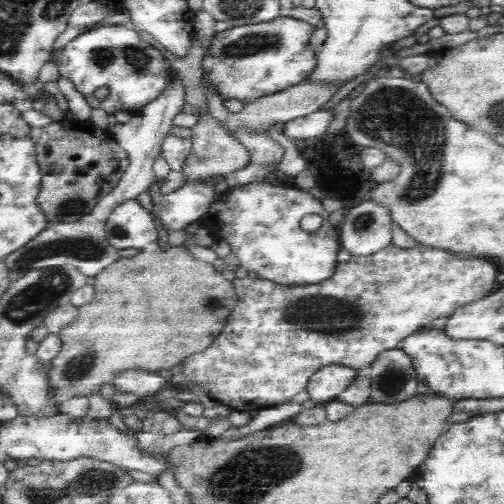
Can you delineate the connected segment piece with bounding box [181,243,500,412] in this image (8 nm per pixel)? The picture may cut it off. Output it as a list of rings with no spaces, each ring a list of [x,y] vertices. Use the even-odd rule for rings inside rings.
[[[391,243],[390,246],[380,251],[372,257],[351,257],[348,262],[336,265],[334,272],[328,278],[322,279],[320,282],[310,283],[309,285],[288,286],[266,280],[266,278],[250,278],[248,276],[233,280],[237,305],[232,309],[232,314],[228,315],[222,327],[222,332],[216,335],[211,345],[206,347],[206,350],[199,351],[186,360],[186,364],[183,366],[186,370],[182,370],[181,374],[187,381],[183,384],[192,383],[195,387],[196,385],[202,386],[206,394],[212,396],[223,405],[225,411],[234,409],[246,412],[259,412],[266,407],[288,403],[293,396],[304,392],[310,375],[314,374],[314,371],[317,371],[320,367],[338,365],[357,371],[360,368],[364,368],[364,366],[370,366],[379,354],[387,350],[399,348],[401,342],[406,337],[423,331],[432,321],[439,318],[448,318],[452,316],[452,313],[457,308],[484,300],[490,294],[497,292],[500,287],[496,279],[498,274],[496,266],[490,264],[487,260],[482,260],[482,258],[474,259],[469,256],[467,258],[458,258],[451,255],[450,252],[447,253],[446,250],[424,247],[423,245],[416,248],[402,249]]]

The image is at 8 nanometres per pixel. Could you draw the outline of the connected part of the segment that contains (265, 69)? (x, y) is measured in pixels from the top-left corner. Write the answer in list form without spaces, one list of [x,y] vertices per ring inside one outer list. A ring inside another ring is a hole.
[[[280,16],[274,22],[234,26],[222,33],[215,34],[215,38],[212,40],[212,51],[204,59],[206,80],[212,77],[216,81],[215,86],[218,87],[223,100],[236,98],[236,100],[241,100],[244,105],[248,105],[260,97],[294,87],[300,84],[314,68],[317,53],[310,44],[310,37],[314,29],[315,26],[306,22]]]

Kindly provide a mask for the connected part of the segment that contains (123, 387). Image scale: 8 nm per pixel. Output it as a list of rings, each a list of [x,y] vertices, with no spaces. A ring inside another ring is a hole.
[[[136,370],[122,372],[112,383],[118,387],[120,392],[134,394],[140,400],[146,398],[146,396],[154,396],[162,388],[170,386],[168,380],[157,373],[136,372]]]

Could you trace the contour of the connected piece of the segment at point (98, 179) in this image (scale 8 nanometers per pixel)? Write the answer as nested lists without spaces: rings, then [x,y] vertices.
[[[61,118],[49,126],[35,132],[37,167],[41,174],[40,190],[35,198],[36,206],[44,216],[47,226],[60,224],[60,222],[76,222],[90,214],[97,202],[108,196],[114,186],[130,168],[130,157],[125,150],[101,129],[96,128],[90,120],[81,122],[78,119],[67,120]]]

